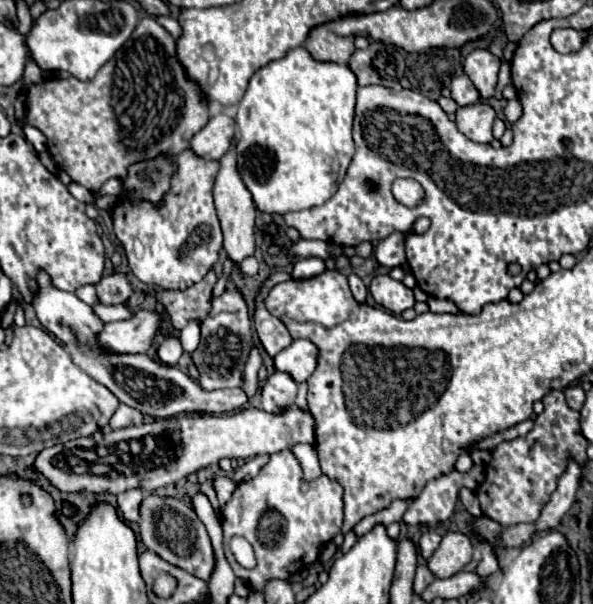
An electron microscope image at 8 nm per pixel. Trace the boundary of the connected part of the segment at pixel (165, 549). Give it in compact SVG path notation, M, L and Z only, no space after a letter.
M149 493L141 501L139 509L139 533L141 541L145 543L147 549L163 557L167 563L177 565L191 575L207 581L211 577L211 571L215 567L215 555L211 549L211 539L205 531L205 525L199 521L195 511L185 505L177 497L159 497L155 493Z

